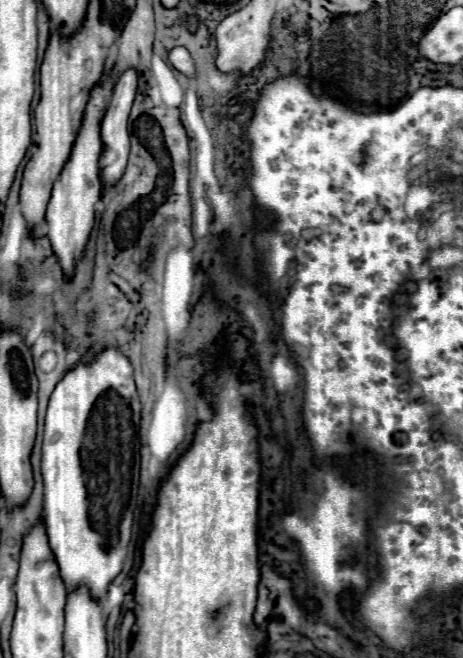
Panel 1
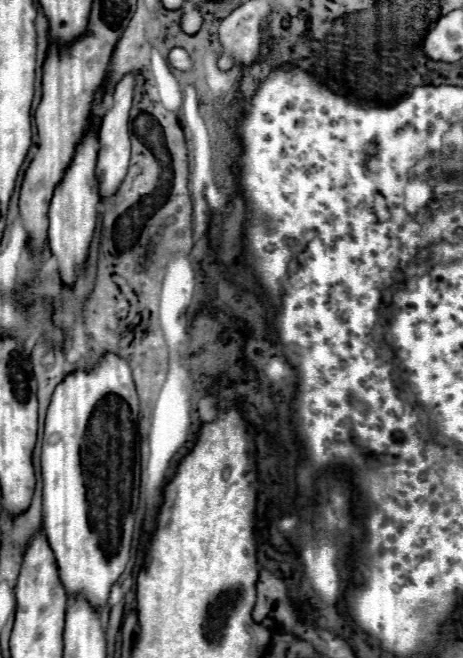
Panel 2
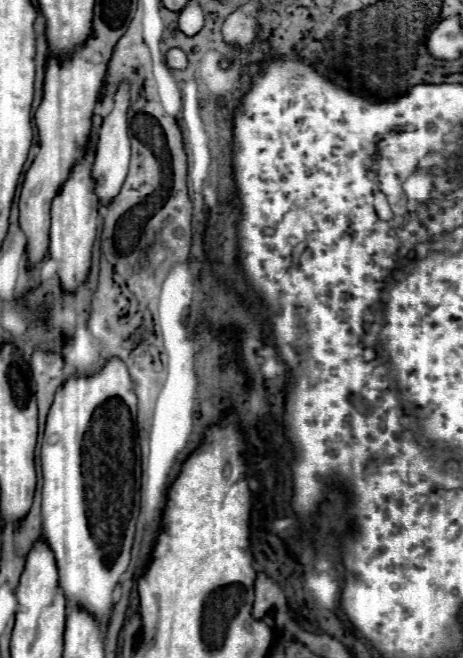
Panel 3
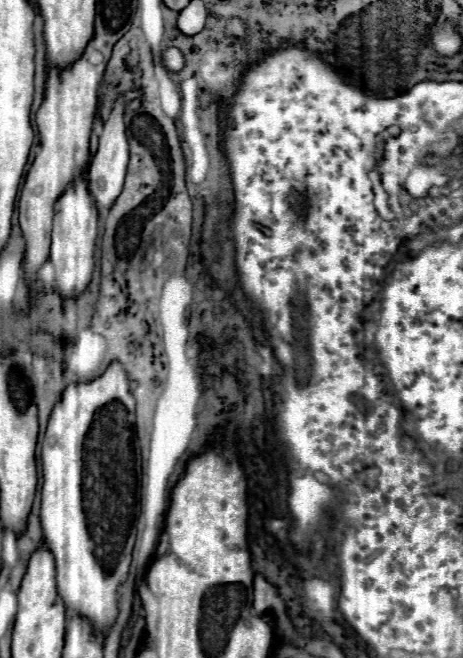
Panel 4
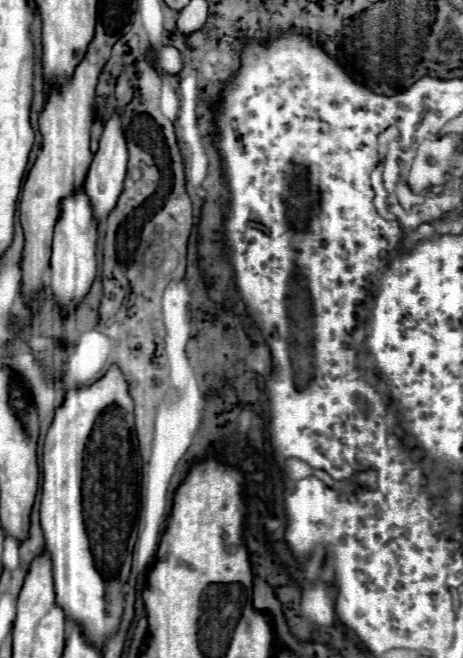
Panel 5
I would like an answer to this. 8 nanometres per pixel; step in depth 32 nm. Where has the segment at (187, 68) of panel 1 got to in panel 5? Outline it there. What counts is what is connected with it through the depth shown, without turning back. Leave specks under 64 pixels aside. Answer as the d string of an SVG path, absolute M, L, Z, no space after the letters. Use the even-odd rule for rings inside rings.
M160 46L152 54L152 62L156 68L160 68L164 74L178 74L182 68L182 58L180 52L174 46Z

